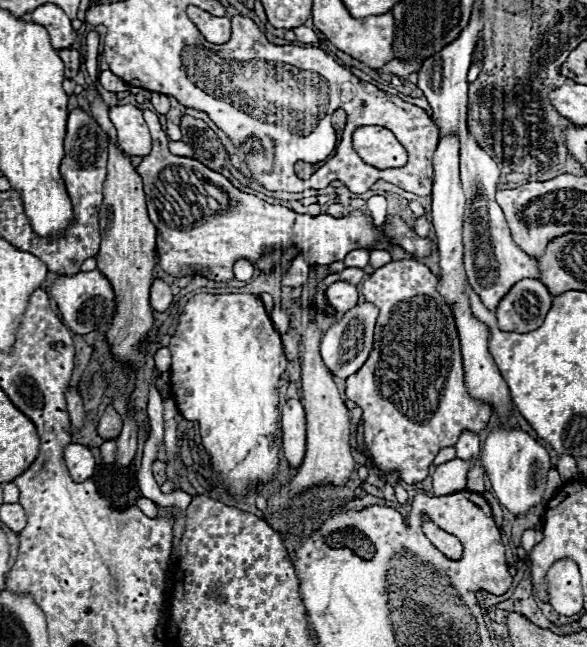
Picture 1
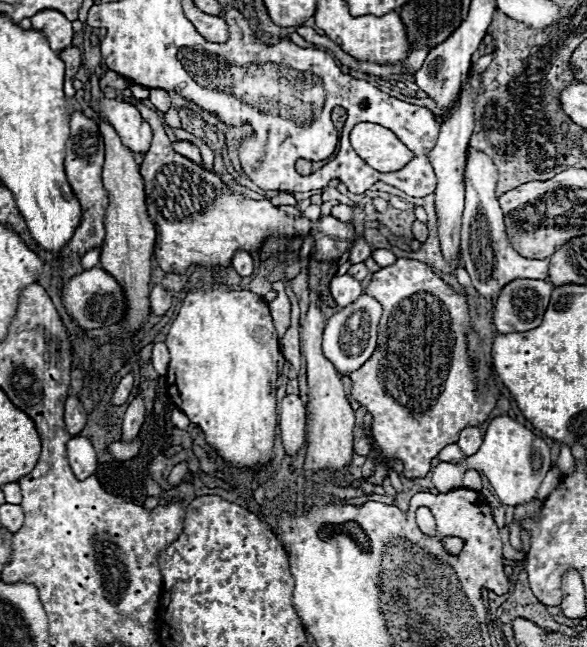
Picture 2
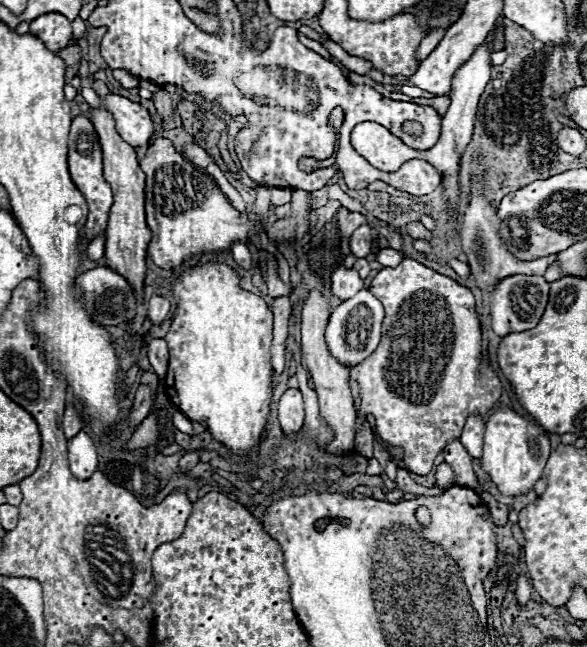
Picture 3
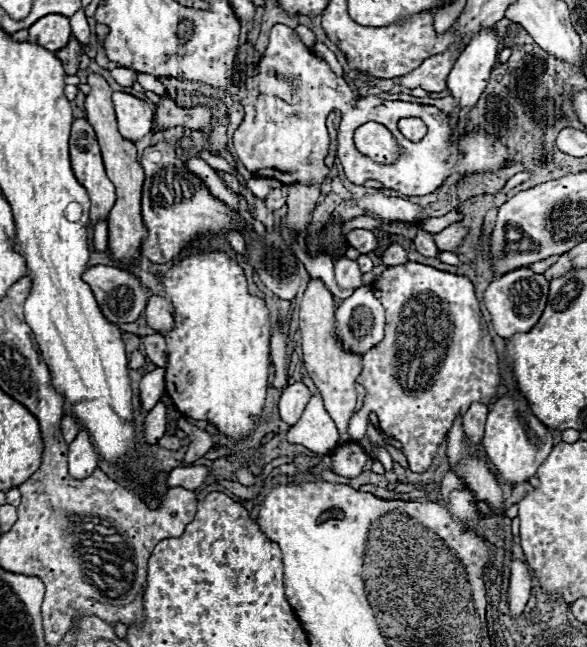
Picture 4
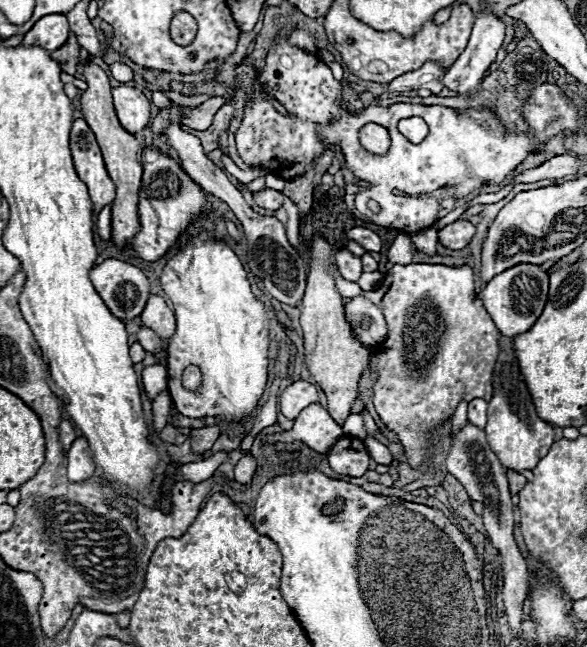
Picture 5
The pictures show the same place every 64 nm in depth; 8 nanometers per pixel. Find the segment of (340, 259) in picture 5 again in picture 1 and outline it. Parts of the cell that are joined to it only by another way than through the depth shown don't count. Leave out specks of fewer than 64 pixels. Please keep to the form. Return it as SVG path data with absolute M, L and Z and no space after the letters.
M334 282L326 292L326 300L338 314L346 314L348 310L352 310L358 304L358 298L358 288L344 282Z

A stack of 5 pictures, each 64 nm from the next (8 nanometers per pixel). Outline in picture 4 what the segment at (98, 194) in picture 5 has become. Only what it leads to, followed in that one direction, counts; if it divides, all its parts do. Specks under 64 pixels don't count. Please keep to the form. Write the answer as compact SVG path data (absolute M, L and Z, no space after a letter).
M78 118L72 124L72 134L70 134L70 162L72 162L72 170L76 180L86 188L92 208L90 208L90 226L98 224L100 220L108 218L110 208L114 206L116 194L114 194L114 184L106 178L104 172L104 164L102 164L102 156L100 156L100 146L96 140L96 134L90 126L90 122L86 118Z

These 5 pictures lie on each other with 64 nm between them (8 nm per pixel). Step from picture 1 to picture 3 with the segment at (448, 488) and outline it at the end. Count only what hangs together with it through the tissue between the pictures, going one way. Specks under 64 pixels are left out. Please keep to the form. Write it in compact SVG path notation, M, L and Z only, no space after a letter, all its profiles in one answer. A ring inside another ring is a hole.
M500 408L486 422L484 450L480 456L480 468L490 476L492 484L502 496L516 498L534 488L534 482L542 478L544 466L550 458L550 440L546 432L534 422L518 416L510 408ZM442 462L438 466L438 470L436 470L436 484L440 488L446 488L450 484L456 484L456 474L454 474L454 470L446 462Z

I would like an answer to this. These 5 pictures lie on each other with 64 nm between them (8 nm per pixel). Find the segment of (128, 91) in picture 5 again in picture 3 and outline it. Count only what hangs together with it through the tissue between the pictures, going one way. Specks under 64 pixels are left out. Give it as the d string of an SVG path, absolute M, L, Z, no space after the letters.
M84 88L81 90L81 94L92 108L104 108L112 114L112 118L116 122L116 130L126 144L140 148L150 142L150 138L154 134L154 124L144 106L130 102L116 94L98 98L93 88Z

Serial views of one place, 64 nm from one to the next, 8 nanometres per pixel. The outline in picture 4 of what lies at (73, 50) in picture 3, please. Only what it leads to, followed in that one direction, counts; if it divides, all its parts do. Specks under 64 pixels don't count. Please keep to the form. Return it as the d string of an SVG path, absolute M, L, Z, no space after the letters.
M74 38L68 42L68 46L64 46L62 50L54 52L58 60L62 60L64 70L68 76L74 76L78 72L78 64L80 64L80 56L82 56L82 46L80 42L76 42Z

